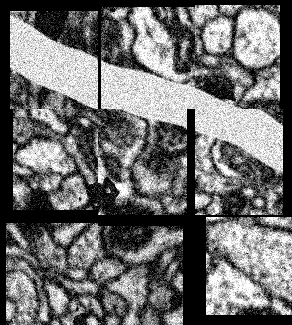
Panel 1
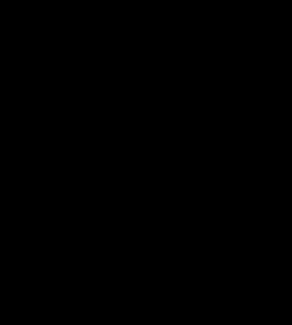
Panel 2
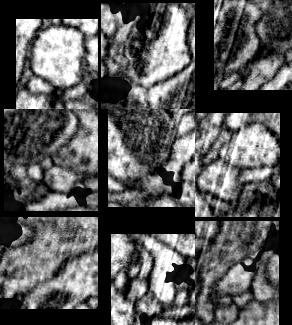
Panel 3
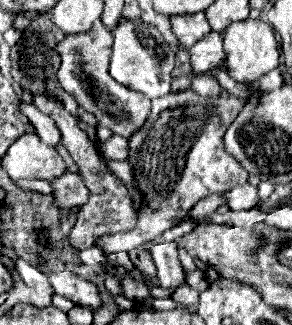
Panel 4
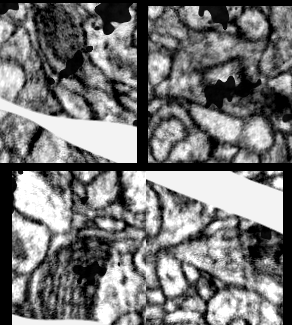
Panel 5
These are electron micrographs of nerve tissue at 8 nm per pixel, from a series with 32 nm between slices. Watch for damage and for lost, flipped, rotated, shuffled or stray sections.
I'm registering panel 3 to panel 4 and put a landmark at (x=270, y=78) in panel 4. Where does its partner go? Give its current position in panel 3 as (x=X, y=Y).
(x=40, y=84)

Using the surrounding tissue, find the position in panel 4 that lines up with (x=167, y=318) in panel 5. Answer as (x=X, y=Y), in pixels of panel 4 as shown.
(x=161, y=305)

